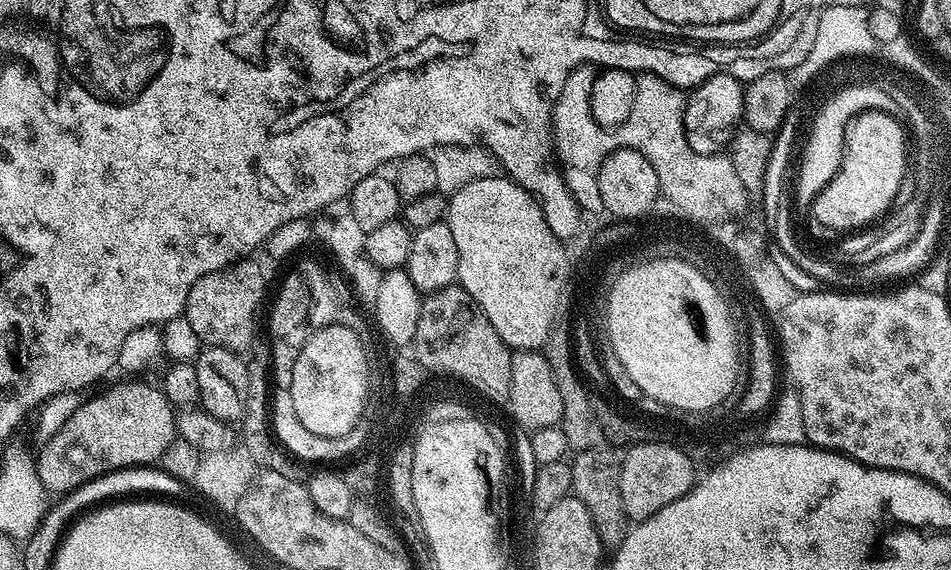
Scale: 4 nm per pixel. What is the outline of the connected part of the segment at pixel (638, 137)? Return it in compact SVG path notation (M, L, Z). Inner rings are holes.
M649 72L637 75L635 79L636 97L633 100L633 109L630 110L629 117L617 126L620 132L615 128L612 129L616 134L616 136L612 136L612 144L647 153L655 164L654 174L658 174L658 180L663 180L663 186L664 189L667 189L668 196L671 196L672 200L676 200L677 204L690 206L690 196L692 194L696 196L694 190L718 190L718 186L722 182L722 180L718 180L718 176L722 176L720 154L703 156L690 150L690 146L685 142L685 93ZM644 136L648 136L648 140L644 140ZM686 190L692 190L692 194L686 194Z

